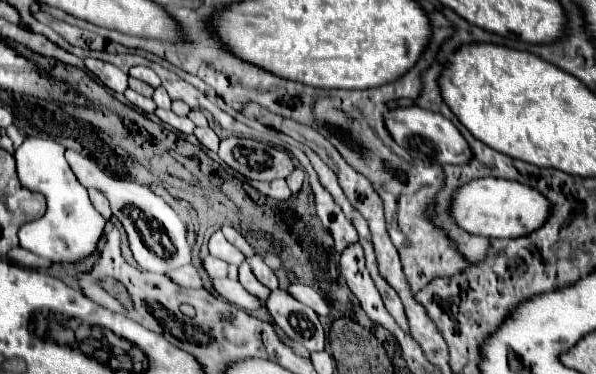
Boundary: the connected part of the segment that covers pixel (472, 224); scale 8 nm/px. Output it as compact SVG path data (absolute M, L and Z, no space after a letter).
M485 177L475 179L473 183L465 183L465 187L457 191L451 213L457 225L473 235L481 235L487 239L517 239L541 229L547 223L551 215L551 201L529 185L521 185L509 179Z

